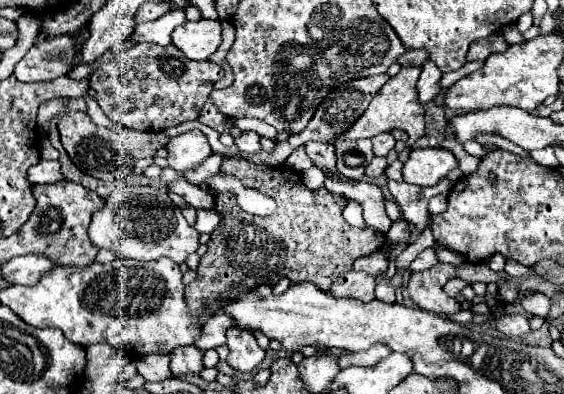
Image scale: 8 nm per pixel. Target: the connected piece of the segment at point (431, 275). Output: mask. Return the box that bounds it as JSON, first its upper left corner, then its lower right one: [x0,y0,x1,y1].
[407,263,461,317]

